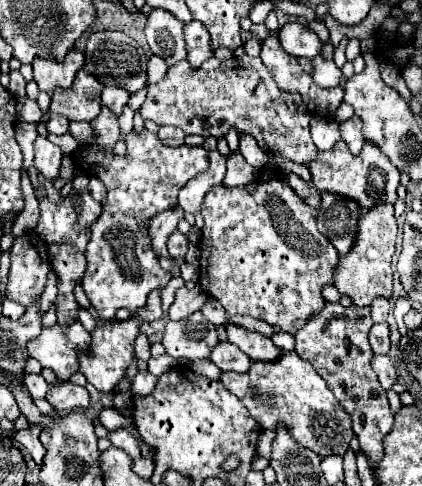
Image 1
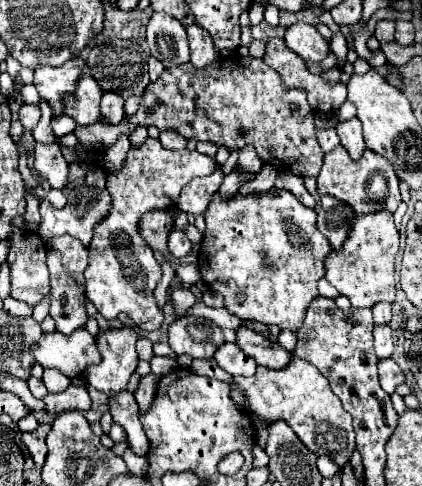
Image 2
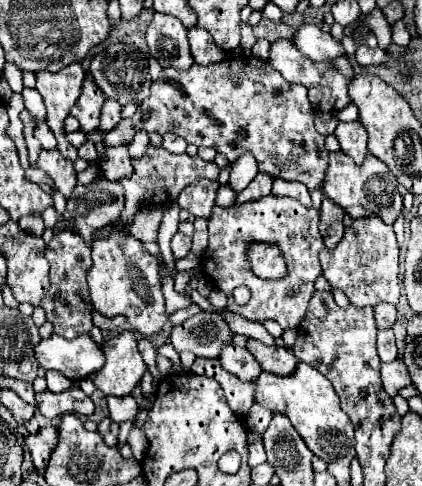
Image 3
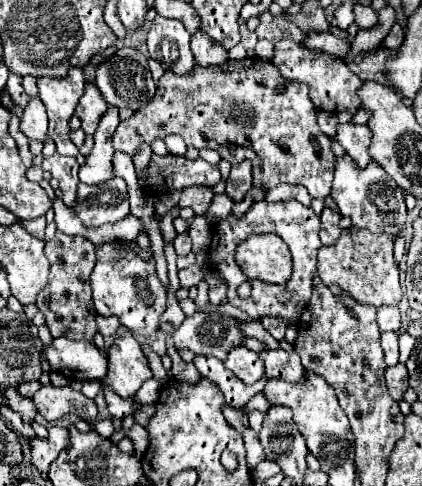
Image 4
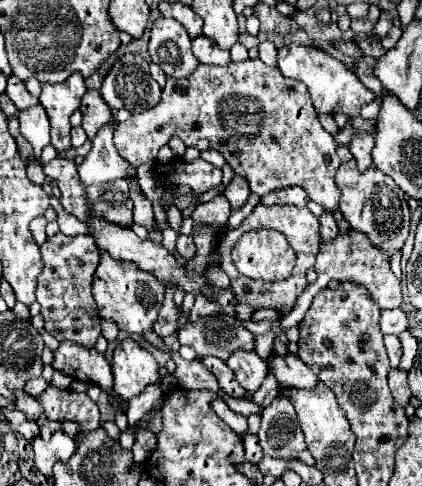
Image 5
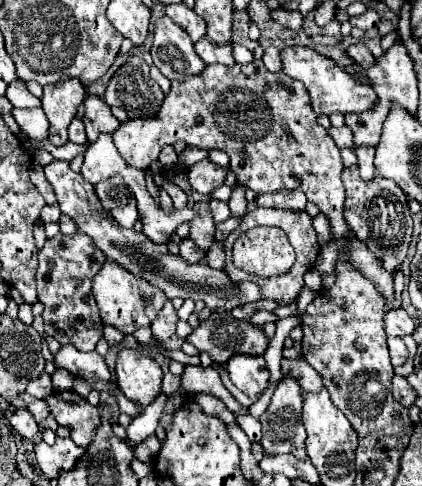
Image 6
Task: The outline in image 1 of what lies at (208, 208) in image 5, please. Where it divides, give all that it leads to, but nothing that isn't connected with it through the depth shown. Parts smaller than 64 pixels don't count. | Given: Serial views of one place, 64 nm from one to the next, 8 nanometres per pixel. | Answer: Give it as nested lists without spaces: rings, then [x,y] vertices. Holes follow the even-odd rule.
[[[238,150],[236,152],[230,152],[226,156],[226,162],[228,162],[228,172],[226,172],[224,182],[228,186],[248,184],[248,182],[252,182],[258,176],[258,170],[256,168],[250,168],[250,164],[246,164],[246,160],[240,156]]]

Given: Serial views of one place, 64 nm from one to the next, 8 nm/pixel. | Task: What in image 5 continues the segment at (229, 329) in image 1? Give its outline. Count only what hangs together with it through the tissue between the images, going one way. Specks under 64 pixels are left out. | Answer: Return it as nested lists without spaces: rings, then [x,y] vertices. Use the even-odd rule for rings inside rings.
[[[274,354],[266,362],[270,374],[276,376],[278,384],[288,384],[294,388],[312,388],[318,382],[316,374],[296,354],[286,354],[286,356]]]

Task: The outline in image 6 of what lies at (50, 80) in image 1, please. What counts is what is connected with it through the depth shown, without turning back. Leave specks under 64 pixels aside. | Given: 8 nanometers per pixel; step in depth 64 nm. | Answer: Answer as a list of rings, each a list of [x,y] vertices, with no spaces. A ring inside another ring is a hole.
[[[78,78],[44,86],[42,108],[50,122],[50,142],[54,146],[64,146],[68,142],[68,126],[76,116],[78,106],[84,102],[84,90],[86,88]]]

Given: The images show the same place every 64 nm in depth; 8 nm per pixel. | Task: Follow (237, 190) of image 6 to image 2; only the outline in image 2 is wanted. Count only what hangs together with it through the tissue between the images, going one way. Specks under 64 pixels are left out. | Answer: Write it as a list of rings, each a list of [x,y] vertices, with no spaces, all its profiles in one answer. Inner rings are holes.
[[[246,144],[244,150],[240,150],[238,170],[242,170],[242,172],[250,172],[250,174],[258,174],[262,166],[264,166],[264,162],[260,160],[260,156],[258,156],[256,150],[252,148],[252,144]]]

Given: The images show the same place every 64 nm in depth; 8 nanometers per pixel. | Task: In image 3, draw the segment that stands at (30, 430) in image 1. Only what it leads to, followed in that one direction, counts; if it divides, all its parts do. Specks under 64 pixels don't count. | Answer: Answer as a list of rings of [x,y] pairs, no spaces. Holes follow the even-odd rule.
[[[42,426],[36,434],[26,436],[26,444],[32,454],[32,462],[36,470],[44,470],[48,464],[48,458],[52,454],[52,448],[56,446],[56,428],[54,426]]]

